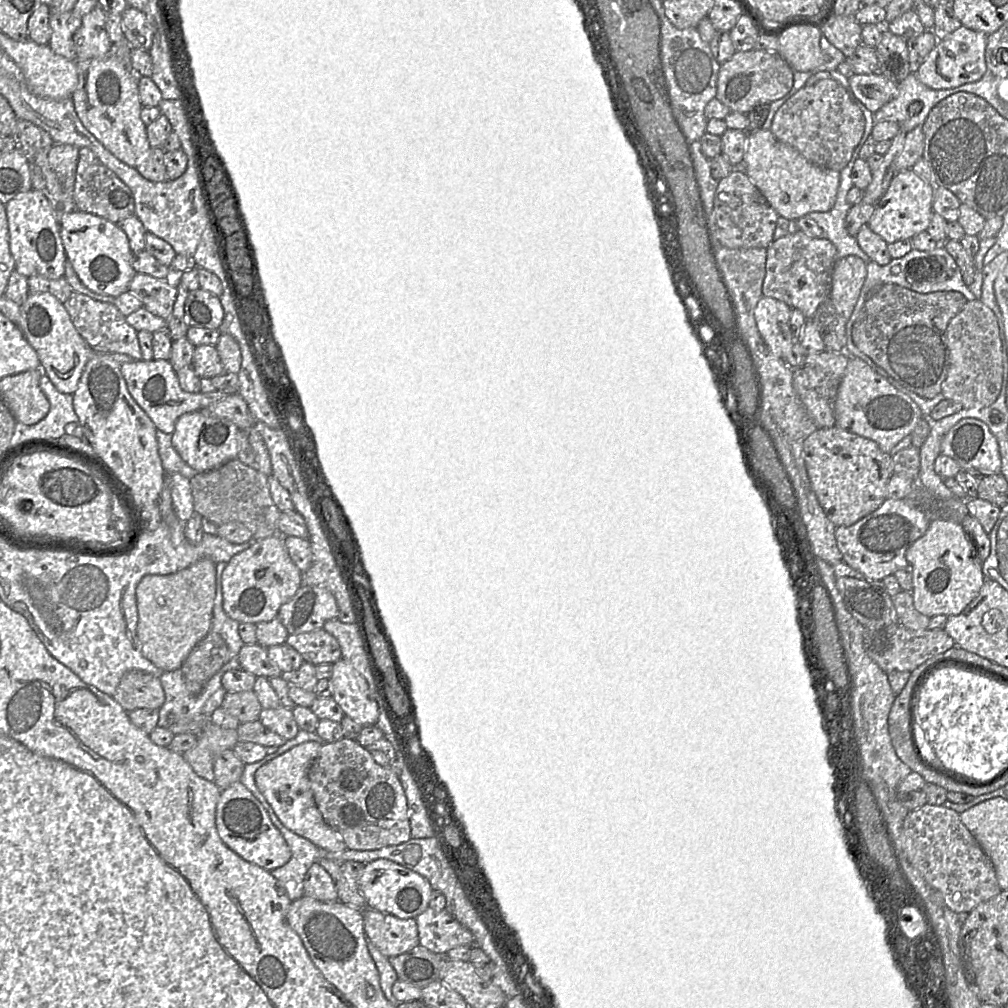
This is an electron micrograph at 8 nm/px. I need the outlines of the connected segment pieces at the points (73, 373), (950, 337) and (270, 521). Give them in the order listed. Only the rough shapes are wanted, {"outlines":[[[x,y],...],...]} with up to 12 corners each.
{"outlines":[[[29,293],[19,328],[42,373],[73,396],[93,350],[64,304]],[[979,299],[948,324],[945,399],[992,405],[1003,381],[997,318]],[[231,460],[190,479],[194,513],[277,534],[268,477]]]}

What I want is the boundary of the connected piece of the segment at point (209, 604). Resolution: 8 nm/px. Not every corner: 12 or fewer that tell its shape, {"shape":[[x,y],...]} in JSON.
{"shape":[[216,564],[136,588],[142,655],[181,668],[209,633]]}

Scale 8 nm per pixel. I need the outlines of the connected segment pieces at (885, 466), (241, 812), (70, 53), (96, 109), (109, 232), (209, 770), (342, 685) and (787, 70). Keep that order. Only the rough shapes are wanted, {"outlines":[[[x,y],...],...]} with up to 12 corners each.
{"outlines":[[[833,426],[803,449],[836,527],[887,499],[892,456]],[[240,782],[221,790],[215,826],[266,871],[291,858],[267,811]],[[50,11],[54,53],[77,59],[73,36],[82,17]],[[76,60],[84,127],[135,168],[150,150],[138,76]],[[74,210],[59,225],[89,290],[112,298],[136,275],[127,235]],[[209,723],[183,758],[214,781],[214,758],[232,750],[236,729]],[[344,659],[332,665],[331,697],[361,726],[379,718],[365,678]],[[735,51],[716,98],[747,114],[793,86],[778,51]]]}

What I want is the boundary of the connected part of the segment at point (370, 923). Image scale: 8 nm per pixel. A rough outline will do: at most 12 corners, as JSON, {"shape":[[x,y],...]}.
{"shape":[[370,908],[367,940],[387,958],[419,945],[415,918]]}

